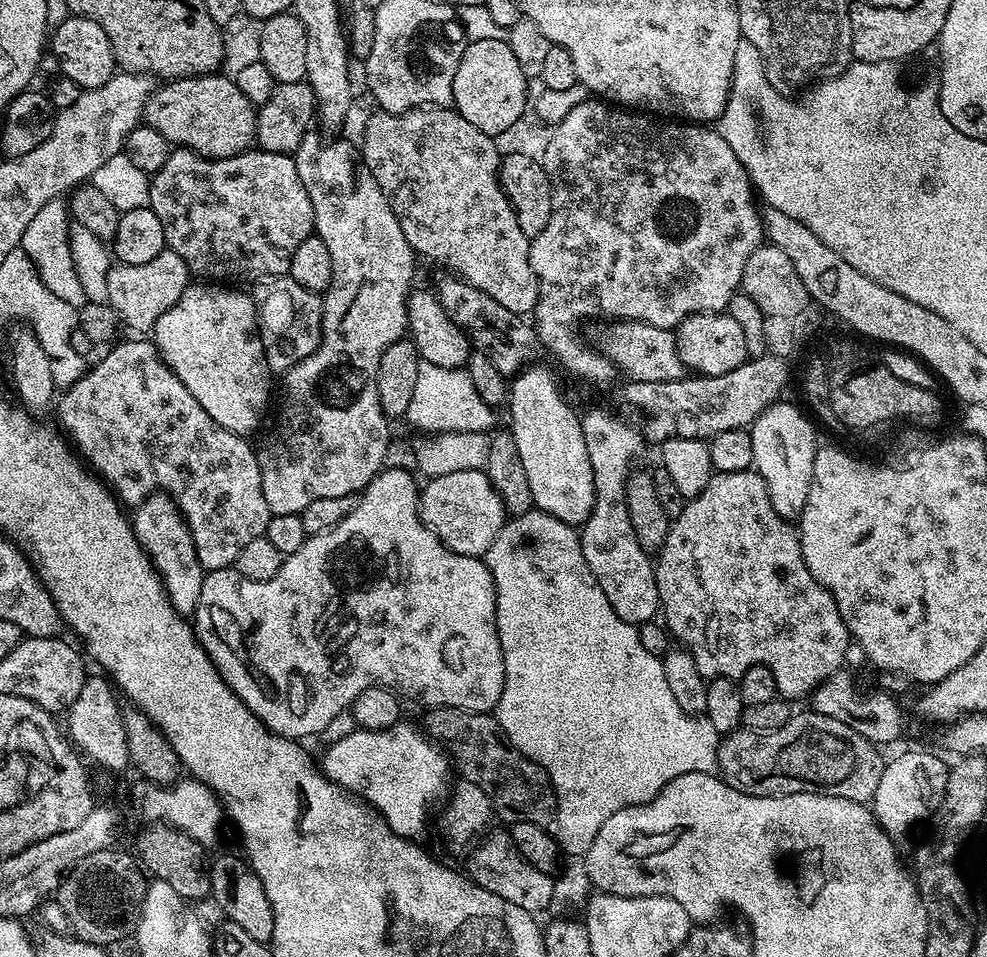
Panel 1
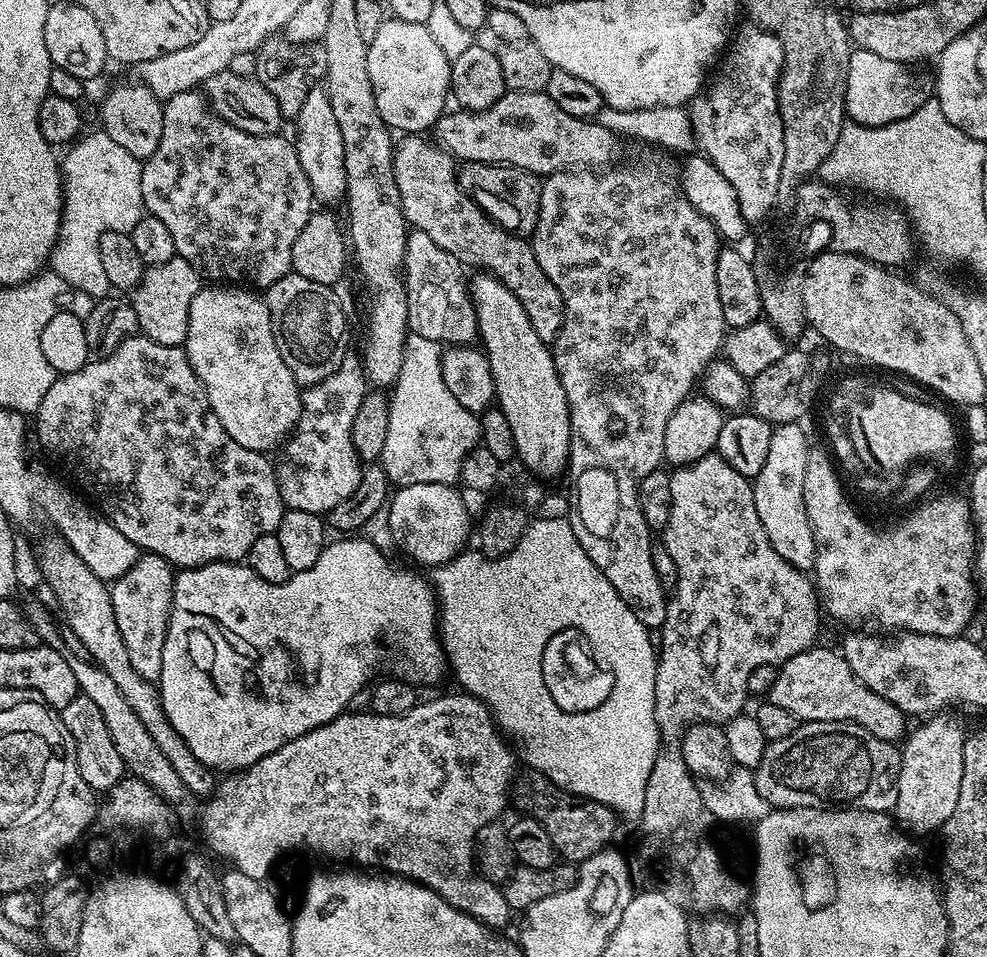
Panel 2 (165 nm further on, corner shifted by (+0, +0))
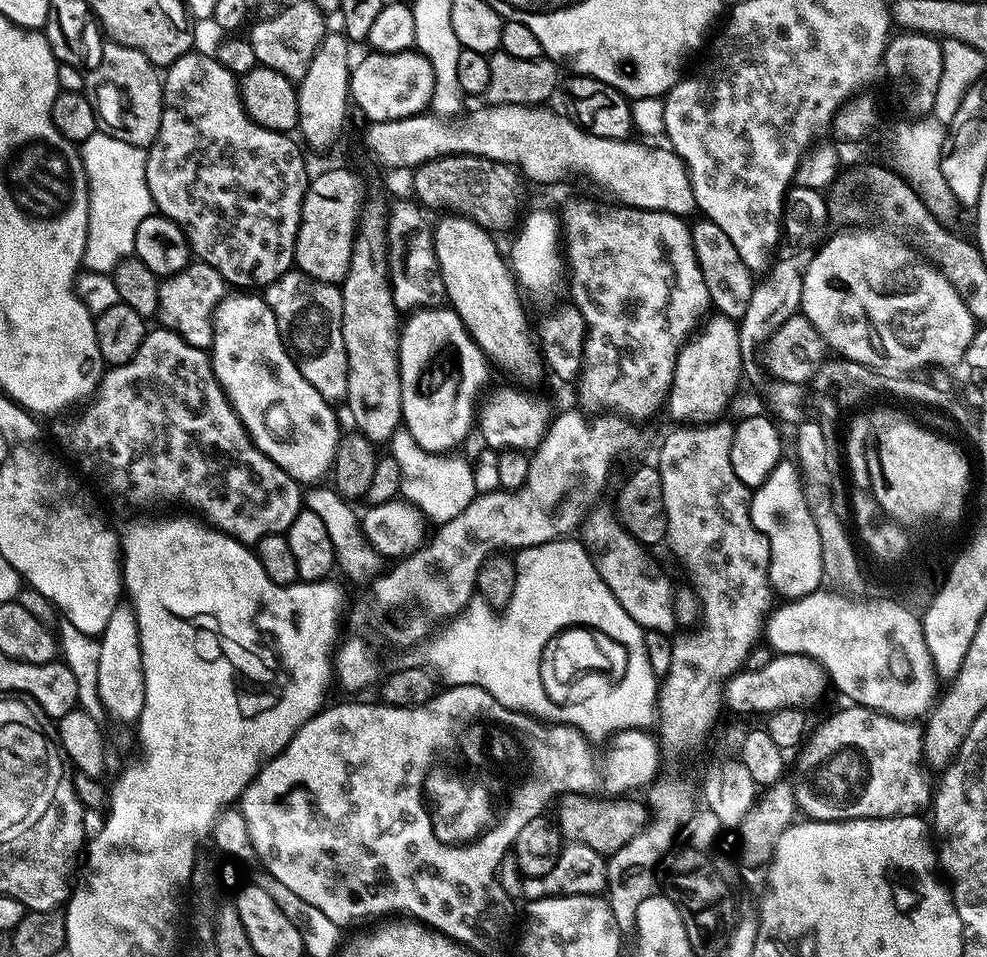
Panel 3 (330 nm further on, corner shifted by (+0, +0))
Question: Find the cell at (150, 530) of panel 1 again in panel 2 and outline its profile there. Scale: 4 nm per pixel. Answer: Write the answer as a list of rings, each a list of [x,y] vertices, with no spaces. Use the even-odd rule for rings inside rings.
[[[149,552],[141,554],[116,580],[111,581],[115,621],[118,633],[129,650],[130,664],[142,679],[159,681],[162,670],[162,646],[164,635],[168,629],[168,615],[172,609],[172,582],[174,579],[173,565],[166,558]]]

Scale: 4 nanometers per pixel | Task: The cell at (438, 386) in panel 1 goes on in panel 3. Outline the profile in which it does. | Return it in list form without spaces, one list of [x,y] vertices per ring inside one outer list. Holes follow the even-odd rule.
[[[397,429],[389,443],[389,455],[392,455],[401,471],[402,486],[400,496],[420,512],[425,521],[439,526],[450,522],[450,518],[458,518],[466,506],[477,496],[477,492],[464,494],[466,488],[460,484],[474,484],[474,474],[469,461],[456,458],[454,454],[432,453],[421,450],[407,429]]]

